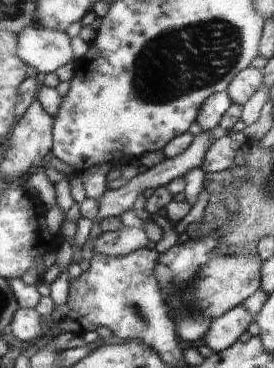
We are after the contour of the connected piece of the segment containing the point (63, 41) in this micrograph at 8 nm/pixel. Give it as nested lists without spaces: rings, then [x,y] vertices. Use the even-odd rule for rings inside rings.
[[[31,26],[17,34],[17,53],[24,63],[37,72],[55,72],[74,61],[69,35],[65,32]]]

